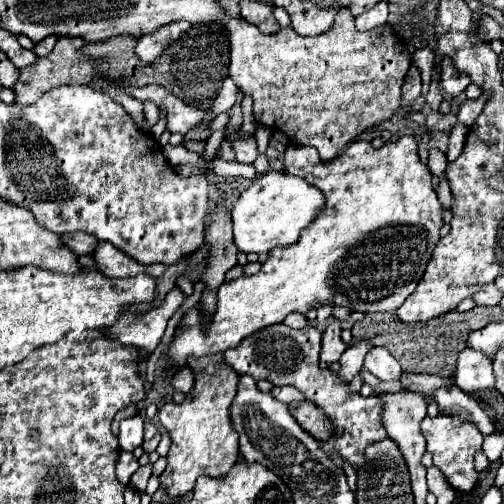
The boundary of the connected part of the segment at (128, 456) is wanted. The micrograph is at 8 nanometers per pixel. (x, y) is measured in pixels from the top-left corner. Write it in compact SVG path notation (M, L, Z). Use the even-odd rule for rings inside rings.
M120 452L120 458L118 458L118 464L116 464L116 476L118 480L126 486L130 476L138 470L138 460L132 452Z

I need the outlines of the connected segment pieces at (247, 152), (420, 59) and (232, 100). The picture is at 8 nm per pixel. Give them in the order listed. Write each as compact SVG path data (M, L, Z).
M234 140L234 150L236 150L236 160L242 164L252 164L258 156L258 148L256 148L256 140Z
M427 46L425 48L416 50L412 55L412 63L418 67L422 77L421 95L425 96L430 88L431 71L435 63L435 56L433 51Z
M226 78L226 80L224 80L224 86L222 86L222 90L220 90L220 94L214 98L212 112L214 112L214 114L228 112L228 110L236 104L236 100L238 100L238 88L236 88L236 84L234 84L230 78Z

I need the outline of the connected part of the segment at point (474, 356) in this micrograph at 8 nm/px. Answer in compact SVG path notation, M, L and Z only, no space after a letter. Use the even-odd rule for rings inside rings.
M466 348L458 356L458 372L454 374L456 384L464 392L482 392L486 388L494 388L494 370L492 356Z

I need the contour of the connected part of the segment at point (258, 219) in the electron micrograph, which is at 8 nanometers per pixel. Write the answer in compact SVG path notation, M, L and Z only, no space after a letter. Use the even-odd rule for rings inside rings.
M268 172L256 178L252 186L240 194L232 208L234 244L240 252L246 254L268 254L278 246L290 246L298 240L300 232L314 220L320 208L324 208L324 194L316 192L314 186L304 184L304 180L298 176Z

